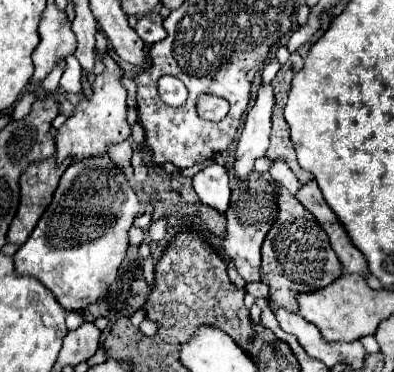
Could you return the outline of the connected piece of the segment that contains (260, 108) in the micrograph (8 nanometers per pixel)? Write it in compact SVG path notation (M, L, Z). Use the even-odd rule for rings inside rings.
M261 85L257 103L245 117L245 125L241 131L241 139L235 153L233 171L239 181L247 181L249 173L253 171L255 159L263 157L269 149L269 135L271 135L271 109L275 105L271 85Z

